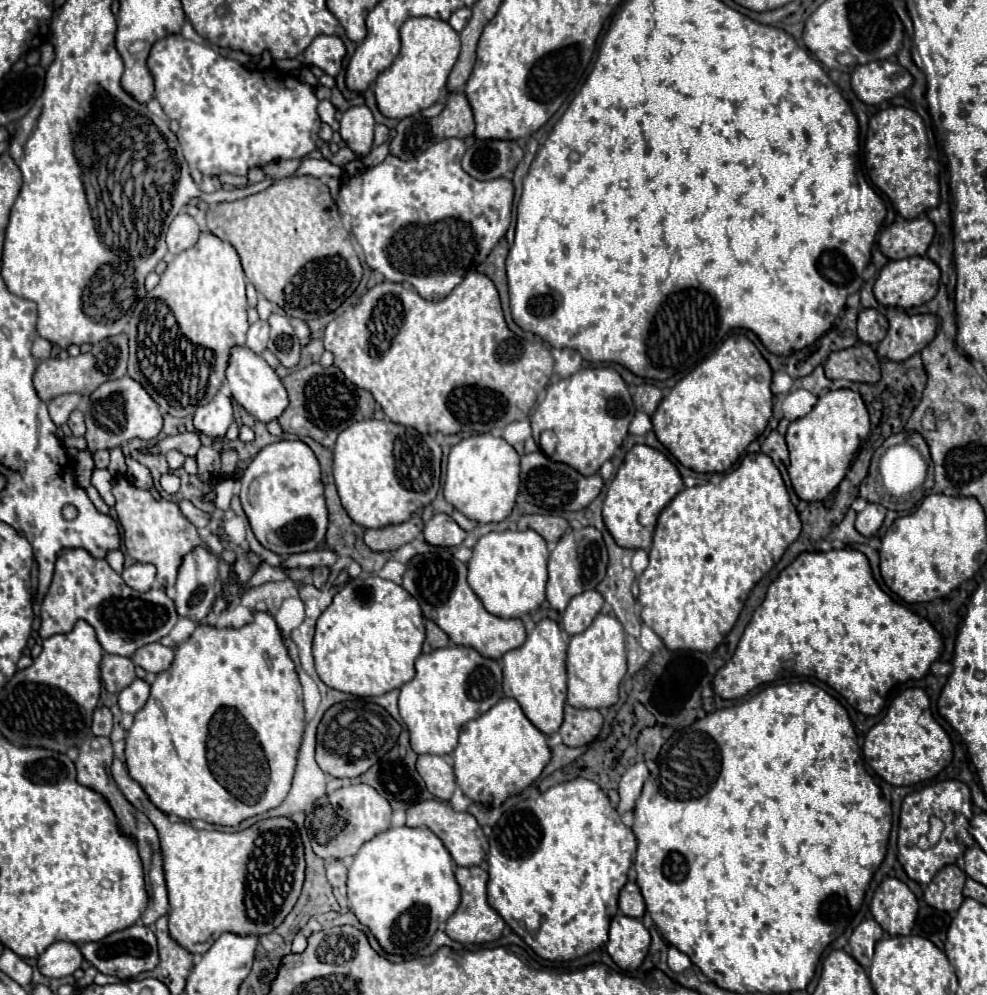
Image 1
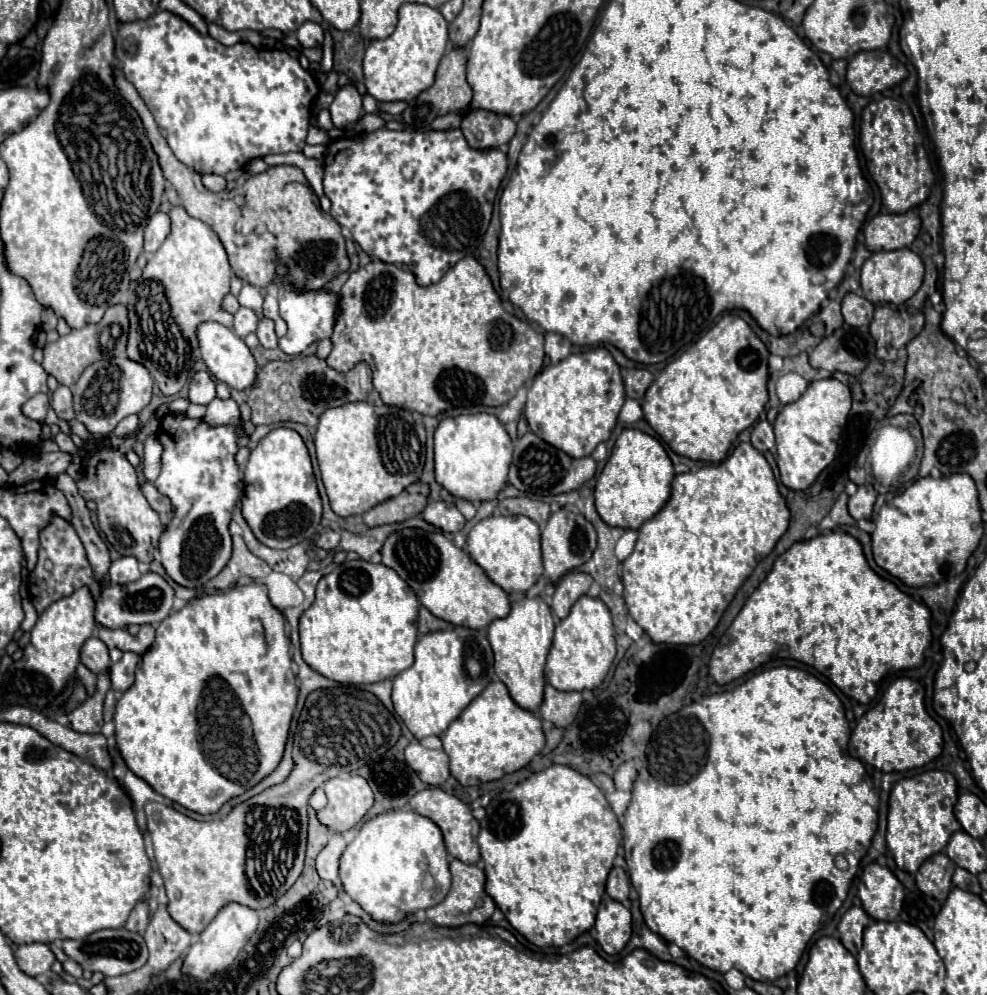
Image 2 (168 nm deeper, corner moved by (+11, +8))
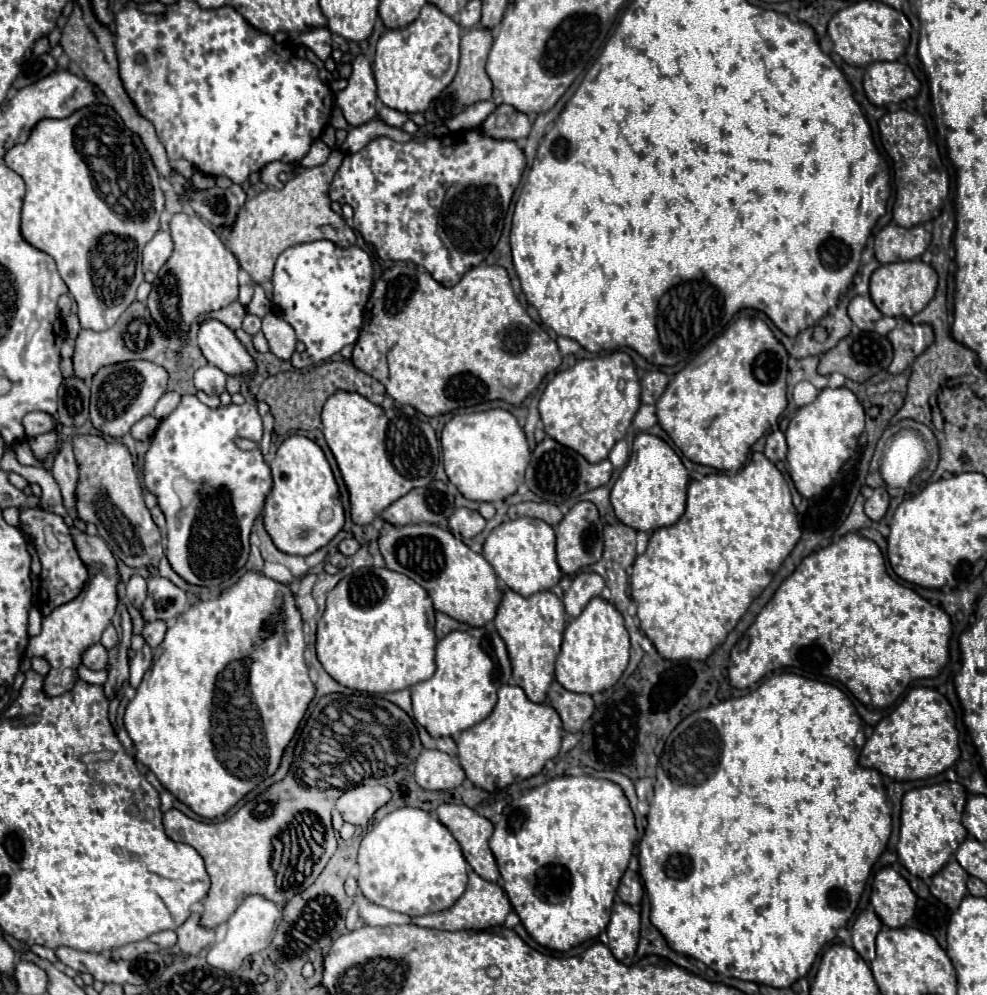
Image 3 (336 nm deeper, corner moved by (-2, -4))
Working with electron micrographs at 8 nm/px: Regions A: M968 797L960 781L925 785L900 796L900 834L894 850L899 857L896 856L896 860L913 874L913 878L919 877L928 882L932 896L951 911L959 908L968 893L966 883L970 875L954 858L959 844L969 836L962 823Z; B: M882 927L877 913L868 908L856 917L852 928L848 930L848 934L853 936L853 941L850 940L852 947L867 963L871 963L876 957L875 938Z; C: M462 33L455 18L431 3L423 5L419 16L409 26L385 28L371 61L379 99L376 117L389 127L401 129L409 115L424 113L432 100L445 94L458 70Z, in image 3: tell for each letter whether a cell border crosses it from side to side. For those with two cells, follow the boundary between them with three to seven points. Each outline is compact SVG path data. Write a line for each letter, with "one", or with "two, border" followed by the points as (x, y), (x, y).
A: two, border (953, 857), (940, 869), (928, 882)
B: one
C: two, border (379, 104), (388, 105), (408, 115)

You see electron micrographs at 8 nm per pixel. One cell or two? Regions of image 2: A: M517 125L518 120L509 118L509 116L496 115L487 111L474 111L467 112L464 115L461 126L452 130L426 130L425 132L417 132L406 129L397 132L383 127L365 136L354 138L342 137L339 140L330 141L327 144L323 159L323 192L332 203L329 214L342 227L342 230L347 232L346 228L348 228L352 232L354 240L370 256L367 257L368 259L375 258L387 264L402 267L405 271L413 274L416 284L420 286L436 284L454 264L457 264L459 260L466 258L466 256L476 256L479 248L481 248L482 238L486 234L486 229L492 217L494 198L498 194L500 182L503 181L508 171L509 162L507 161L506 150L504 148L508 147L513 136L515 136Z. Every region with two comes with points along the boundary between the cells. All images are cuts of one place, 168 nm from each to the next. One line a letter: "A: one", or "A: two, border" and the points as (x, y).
A: two, border (460, 128), (465, 142), (474, 150), (489, 150), (492, 147), (503, 148)

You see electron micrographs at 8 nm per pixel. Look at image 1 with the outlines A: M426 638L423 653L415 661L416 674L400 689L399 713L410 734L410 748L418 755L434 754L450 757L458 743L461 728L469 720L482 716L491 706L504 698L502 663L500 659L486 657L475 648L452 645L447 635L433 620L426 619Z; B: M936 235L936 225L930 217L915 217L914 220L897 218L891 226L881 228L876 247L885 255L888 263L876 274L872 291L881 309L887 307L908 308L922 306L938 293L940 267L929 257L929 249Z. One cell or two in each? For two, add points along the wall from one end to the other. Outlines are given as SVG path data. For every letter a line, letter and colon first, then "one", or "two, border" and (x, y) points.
A: two, border (450, 644), (436, 648), (423, 652)
B: two, border (928, 254), (911, 255), (888, 261)

